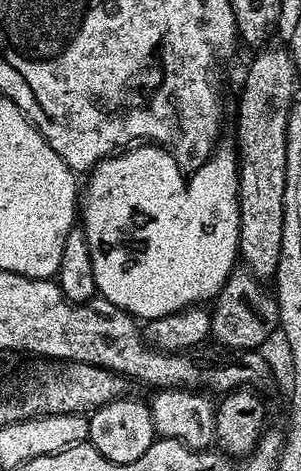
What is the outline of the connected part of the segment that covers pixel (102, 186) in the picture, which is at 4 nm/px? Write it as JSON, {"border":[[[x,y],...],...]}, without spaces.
{"border":[[[134,145],[116,155],[109,156],[97,164],[88,176],[89,188],[84,188],[83,198],[79,203],[79,223],[85,229],[87,245],[91,249],[91,261],[95,269],[95,285],[100,298],[111,301],[119,309],[133,316],[138,321],[148,321],[167,317],[176,311],[183,311],[186,307],[195,307],[208,304],[216,300],[218,293],[223,289],[227,277],[239,263],[239,156],[232,146],[218,146],[196,173],[188,176],[189,184],[185,184],[186,176],[177,163],[177,158],[161,145]]]}

